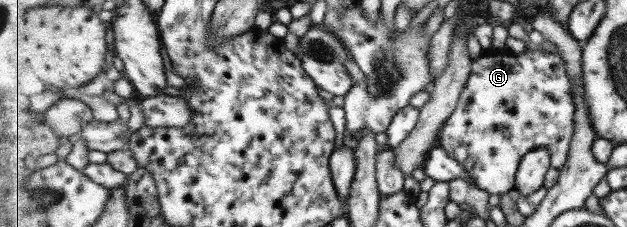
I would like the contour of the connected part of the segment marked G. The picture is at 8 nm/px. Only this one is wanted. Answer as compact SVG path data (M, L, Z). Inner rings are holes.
M528 47L519 55L507 50L487 52L472 64L472 74L463 89L461 101L455 113L442 128L439 146L448 151L451 158L457 159L475 179L477 187L491 195L507 194L516 187L515 176L522 159L535 148L546 148L552 158L552 166L563 170L570 155L574 135L575 100L573 84L567 75L567 65L563 56L555 52L535 50Z

